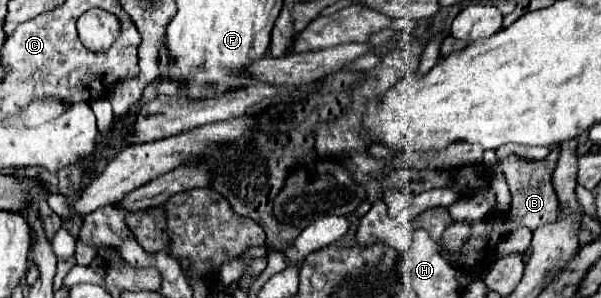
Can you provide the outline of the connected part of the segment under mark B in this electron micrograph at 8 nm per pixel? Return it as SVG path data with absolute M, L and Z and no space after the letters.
M553 149L551 155L543 161L527 163L527 161L521 161L517 155L507 155L501 161L501 171L503 171L503 175L509 183L511 195L513 195L513 203L511 203L513 219L516 219L520 226L527 227L529 231L535 231L541 225L557 221L559 203L557 203L557 195L551 185L551 175L557 165L557 157L559 157L559 149Z

